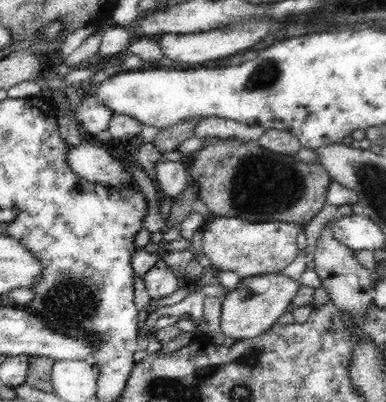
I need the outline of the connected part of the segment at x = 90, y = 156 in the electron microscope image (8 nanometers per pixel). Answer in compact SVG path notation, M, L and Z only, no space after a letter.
M88 137L83 138L78 145L70 145L70 149L66 153L66 162L72 168L72 173L90 183L120 184L132 179L132 175L124 168L120 160L116 160L108 150L94 144Z

